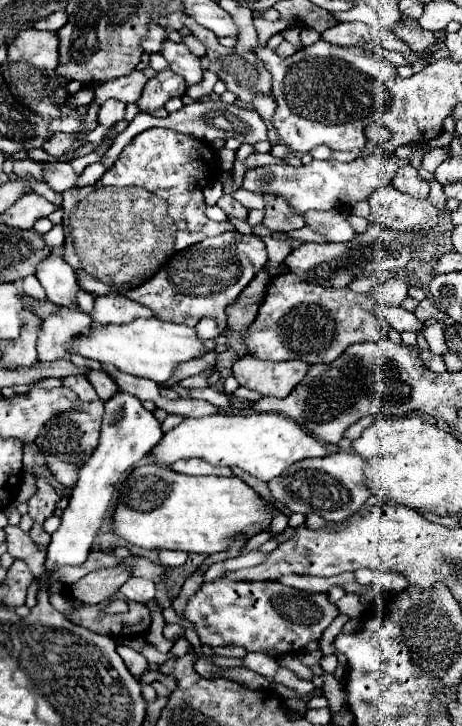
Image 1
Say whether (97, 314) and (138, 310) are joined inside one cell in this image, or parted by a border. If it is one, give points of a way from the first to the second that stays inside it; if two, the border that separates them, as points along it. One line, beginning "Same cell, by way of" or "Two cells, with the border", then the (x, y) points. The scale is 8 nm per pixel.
Same cell, by way of (117, 314)

